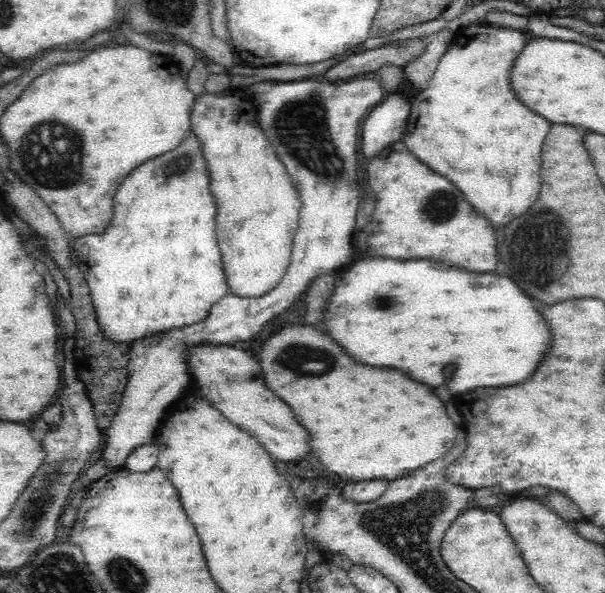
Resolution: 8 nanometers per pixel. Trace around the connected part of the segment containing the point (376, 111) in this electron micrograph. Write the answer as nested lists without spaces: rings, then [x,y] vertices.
[[[395,92],[369,111],[360,132],[361,148],[367,158],[406,136],[410,108],[410,99]]]

